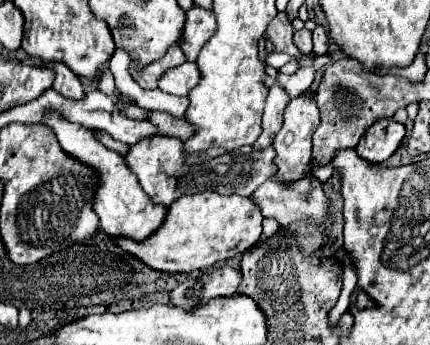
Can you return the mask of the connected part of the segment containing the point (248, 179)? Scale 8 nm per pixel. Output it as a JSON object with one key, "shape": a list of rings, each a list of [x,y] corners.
{"shape":[[[155,136],[153,140],[141,140],[139,144],[131,146],[127,166],[137,176],[141,188],[145,190],[145,194],[149,194],[149,198],[155,204],[169,206],[185,194],[197,194],[207,190],[217,194],[251,196],[267,178],[271,178],[277,172],[277,164],[273,162],[273,158],[275,158],[273,146],[269,148],[245,146],[243,150],[233,152],[225,152],[223,148],[211,148],[205,152],[193,152],[193,156],[185,156],[183,140],[171,136]]]}

